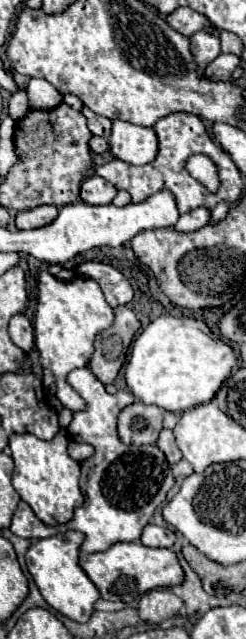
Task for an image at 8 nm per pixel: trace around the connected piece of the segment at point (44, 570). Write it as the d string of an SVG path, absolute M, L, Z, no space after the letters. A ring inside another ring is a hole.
M65 531L57 533L49 539L39 539L33 543L25 555L27 571L31 573L35 585L39 587L43 599L61 615L85 623L91 617L93 603L99 599L99 591L95 591L95 585L83 569L79 567L79 547L83 543L83 533L79 531Z

